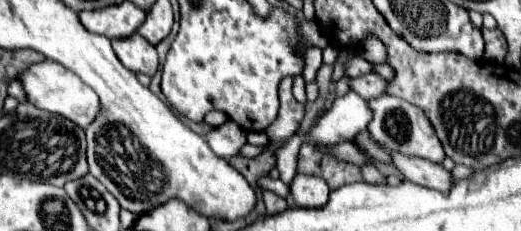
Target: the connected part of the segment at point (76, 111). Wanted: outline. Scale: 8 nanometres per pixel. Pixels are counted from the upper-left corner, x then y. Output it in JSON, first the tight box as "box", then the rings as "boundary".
{"box":[19,59,101,127],"boundary":[[[45,59],[43,63],[35,63],[33,67],[29,67],[19,81],[25,87],[27,93],[27,101],[31,101],[33,105],[37,105],[39,109],[45,109],[49,113],[59,113],[67,119],[71,119],[73,123],[77,123],[79,127],[89,127],[89,123],[93,123],[93,119],[97,119],[97,115],[101,113],[99,107],[99,99],[95,95],[95,91],[91,87],[87,87],[81,79],[77,79],[71,71],[67,71],[63,65]]]}

